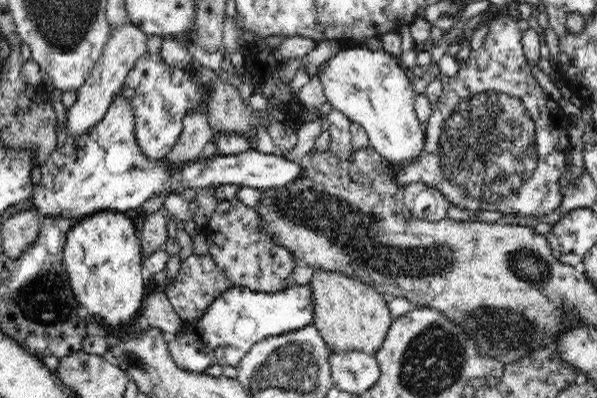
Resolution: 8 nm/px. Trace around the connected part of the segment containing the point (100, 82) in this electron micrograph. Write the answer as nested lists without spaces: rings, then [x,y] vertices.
[[[131,20],[122,27],[111,29],[108,43],[104,45],[102,55],[96,61],[90,75],[84,85],[77,89],[76,102],[67,109],[66,131],[69,137],[88,133],[104,116],[113,100],[113,96],[119,93],[122,83],[126,79],[128,71],[134,67],[136,59],[146,53],[146,35],[139,27],[132,25]]]

